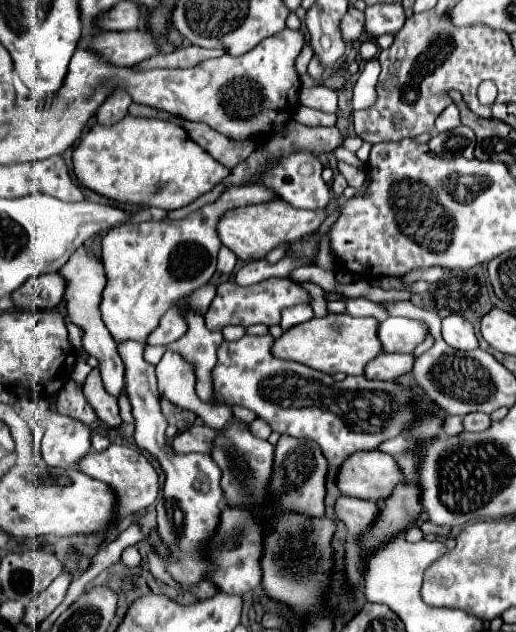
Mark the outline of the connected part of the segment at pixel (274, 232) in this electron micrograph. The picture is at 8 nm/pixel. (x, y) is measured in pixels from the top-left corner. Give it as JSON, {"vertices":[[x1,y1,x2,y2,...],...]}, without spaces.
{"vertices":[[341,173,335,175,331,191,333,191,333,201,319,211,305,211,305,209,295,209,289,203,283,203,283,199,275,199,269,203,259,203,259,205,245,205,245,207,237,207,227,211,227,215,223,215,223,219,219,221,219,239,223,245,227,245,231,251,235,251,235,255,241,261,255,261,255,259,263,259,271,249,285,245,285,243,295,243,311,233,315,233,321,223,335,211,337,207,337,199,343,195,343,189,347,187,347,181,343,179]]}

